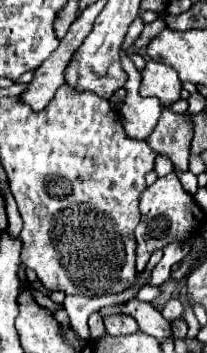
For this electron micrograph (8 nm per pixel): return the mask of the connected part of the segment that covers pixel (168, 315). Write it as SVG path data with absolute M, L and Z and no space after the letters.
M169 300L169 302L163 306L161 314L163 314L163 318L165 318L165 320L173 322L173 320L177 320L177 318L181 316L181 310L183 310L183 306L181 306L181 302L179 302L179 300Z

